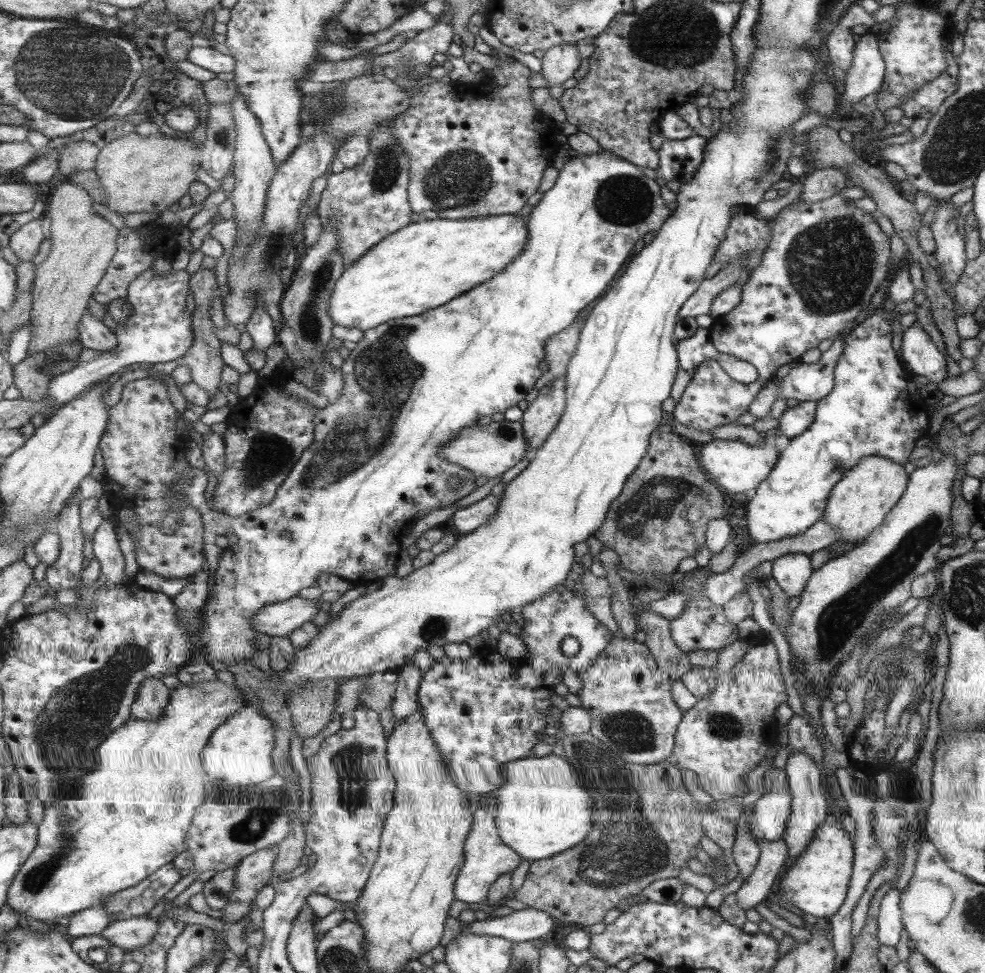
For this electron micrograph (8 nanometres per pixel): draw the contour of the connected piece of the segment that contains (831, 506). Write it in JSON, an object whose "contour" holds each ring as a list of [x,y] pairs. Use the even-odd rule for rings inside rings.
{"contour":[[[879,455],[864,457],[841,481],[832,486],[822,519],[829,527],[839,531],[839,541],[864,541],[900,500],[908,480],[909,476],[905,475],[901,464]]]}

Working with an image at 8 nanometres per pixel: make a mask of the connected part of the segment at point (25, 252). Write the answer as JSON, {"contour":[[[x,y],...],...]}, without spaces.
{"contour":[[[42,216],[25,223],[11,236],[9,246],[20,261],[31,261],[37,254],[45,240],[45,232],[41,227]]]}

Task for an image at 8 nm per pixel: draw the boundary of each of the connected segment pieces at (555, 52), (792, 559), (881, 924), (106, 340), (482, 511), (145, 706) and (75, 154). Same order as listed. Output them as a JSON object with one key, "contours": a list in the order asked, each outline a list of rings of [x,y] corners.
{"contours":[[[[572,44],[553,46],[545,51],[541,60],[540,74],[549,82],[550,86],[559,85],[567,78],[573,76],[573,72],[579,66],[579,54]]],[[[789,553],[772,560],[770,577],[788,596],[800,596],[805,581],[813,572],[808,556],[799,553]]],[[[895,888],[889,890],[880,903],[877,922],[877,939],[880,940],[880,945],[894,948],[899,942],[902,926],[900,897]]],[[[87,312],[80,322],[80,335],[85,348],[99,352],[111,352],[119,346],[119,339],[103,321]]],[[[488,494],[485,498],[457,510],[453,514],[453,525],[455,526],[455,536],[461,537],[473,533],[477,528],[483,526],[488,516],[496,511],[496,506],[500,497],[493,497]]],[[[147,679],[133,704],[133,717],[149,720],[161,718],[172,699],[172,691],[161,679]]],[[[90,141],[72,142],[61,147],[59,179],[65,179],[74,172],[96,170],[102,144]]]]}

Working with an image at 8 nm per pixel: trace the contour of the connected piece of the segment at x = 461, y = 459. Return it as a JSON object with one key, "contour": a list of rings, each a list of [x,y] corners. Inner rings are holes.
{"contour":[[[521,420],[519,422],[491,422],[487,426],[479,424],[469,427],[457,439],[449,441],[442,448],[441,456],[453,464],[471,470],[478,477],[487,479],[500,476],[523,458],[528,457],[528,442],[524,438]]]}

